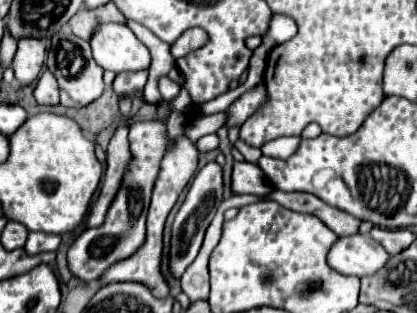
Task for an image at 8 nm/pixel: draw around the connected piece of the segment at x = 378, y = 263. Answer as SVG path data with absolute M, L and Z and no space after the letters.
M362 234L340 238L328 254L328 264L334 270L358 278L376 274L388 260L388 252L376 240Z

